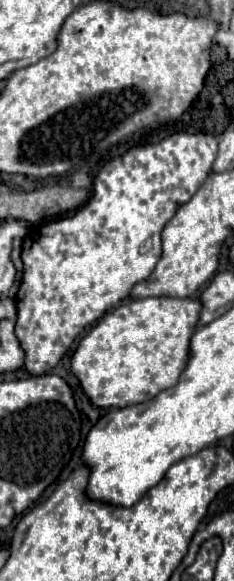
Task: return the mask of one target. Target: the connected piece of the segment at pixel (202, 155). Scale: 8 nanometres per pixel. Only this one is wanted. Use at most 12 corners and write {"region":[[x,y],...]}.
{"region":[[172,134],[28,230],[24,366],[52,370],[152,274],[218,142]]}

